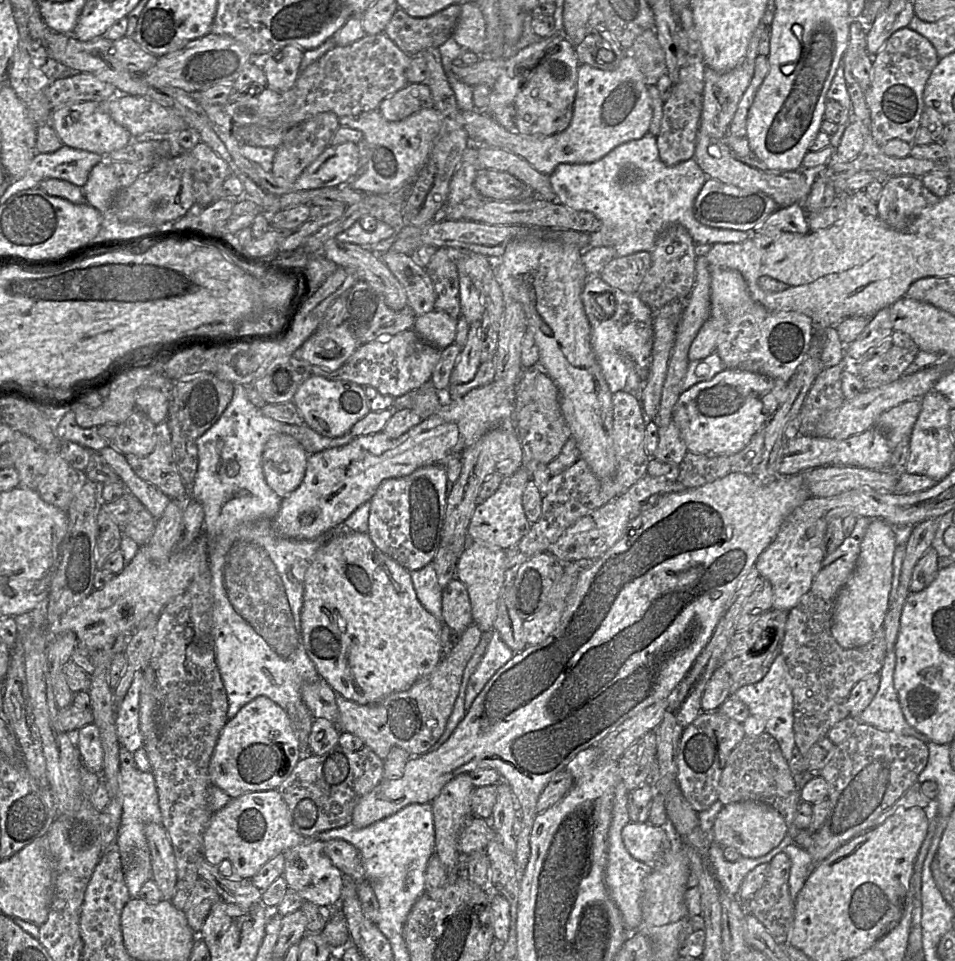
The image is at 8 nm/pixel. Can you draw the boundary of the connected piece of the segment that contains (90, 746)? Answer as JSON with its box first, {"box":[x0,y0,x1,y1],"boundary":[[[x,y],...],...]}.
{"box":[73,724,103,773],"boundary":[[[93,724],[81,727],[73,735],[75,745],[84,766],[94,772],[102,773],[103,749],[98,728]]]}

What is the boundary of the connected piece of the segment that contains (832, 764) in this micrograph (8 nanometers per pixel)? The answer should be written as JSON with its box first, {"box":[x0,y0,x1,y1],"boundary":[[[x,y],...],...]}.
{"box":[806,723,928,865],"boundary":[[[859,723],[848,738],[846,738],[842,743],[835,745],[835,750],[830,760],[819,772],[815,773],[823,777],[828,784],[827,799],[829,800],[829,812],[822,826],[813,833],[813,841],[811,846],[808,849],[806,849],[808,854],[811,856],[814,865],[817,865],[818,863],[823,861],[840,846],[851,840],[859,833],[862,833],[863,831],[866,831],[873,827],[874,821],[881,815],[881,813],[886,809],[890,808],[893,804],[895,804],[895,802],[898,801],[898,799],[900,799],[914,783],[918,782],[918,776],[926,767],[926,764],[928,762],[928,756],[928,746],[921,740],[913,736],[905,736],[902,734],[896,734],[895,732],[882,731],[864,723]]]}

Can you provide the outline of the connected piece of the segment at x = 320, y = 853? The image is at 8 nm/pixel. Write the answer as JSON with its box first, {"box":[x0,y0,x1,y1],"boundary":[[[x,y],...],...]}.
{"box":[282,838,346,907],"boundary":[[[314,838],[305,839],[307,840],[304,840],[300,845],[284,853],[285,861],[282,876],[288,888],[296,891],[304,901],[321,906],[335,907],[341,899],[346,877],[325,854],[324,842]]]}

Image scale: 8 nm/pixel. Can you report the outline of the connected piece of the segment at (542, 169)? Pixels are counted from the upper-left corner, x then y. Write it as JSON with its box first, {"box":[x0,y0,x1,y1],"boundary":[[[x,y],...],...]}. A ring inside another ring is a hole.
{"box":[461,54,652,175],"boundary":[[[628,54],[614,70],[582,63],[578,68],[577,92],[569,126],[553,135],[524,135],[507,131],[490,115],[478,110],[461,111],[470,142],[477,146],[500,148],[525,159],[539,173],[550,175],[560,164],[595,162],[617,146],[641,139],[649,132],[652,108],[647,80],[634,56]]]}

